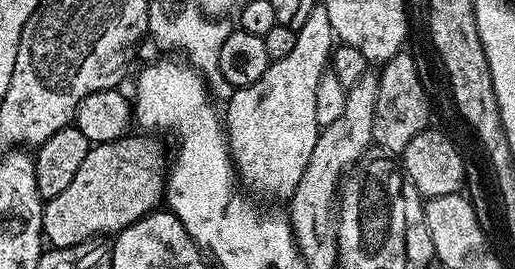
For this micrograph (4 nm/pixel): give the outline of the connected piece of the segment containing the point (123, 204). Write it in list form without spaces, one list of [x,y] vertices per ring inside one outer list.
[[[121,137],[113,143],[98,143],[89,146],[86,153],[86,161],[74,173],[74,181],[58,193],[58,197],[47,200],[44,203],[44,216],[41,219],[43,227],[42,235],[49,248],[69,247],[78,245],[89,237],[108,237],[129,227],[131,223],[147,215],[149,211],[157,206],[156,203],[162,199],[162,179],[156,176],[156,163],[152,160],[150,152],[144,148],[140,139],[128,139]]]

